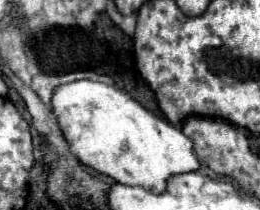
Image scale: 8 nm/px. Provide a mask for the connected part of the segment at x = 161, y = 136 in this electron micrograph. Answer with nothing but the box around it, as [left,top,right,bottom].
[53,81,199,193]

